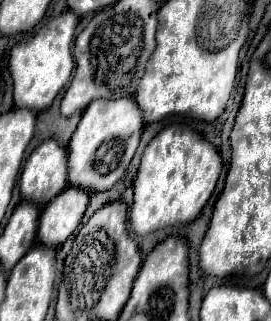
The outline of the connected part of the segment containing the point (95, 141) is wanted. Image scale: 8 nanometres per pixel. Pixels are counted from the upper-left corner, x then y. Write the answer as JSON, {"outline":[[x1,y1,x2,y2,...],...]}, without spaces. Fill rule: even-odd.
{"outline":[[133,98,123,100,93,100,87,110,81,116,81,122,77,130,73,132,69,140,69,182,83,190,109,190,113,184,117,184,137,146,143,132,143,114],[109,162,115,166,107,166]]}

